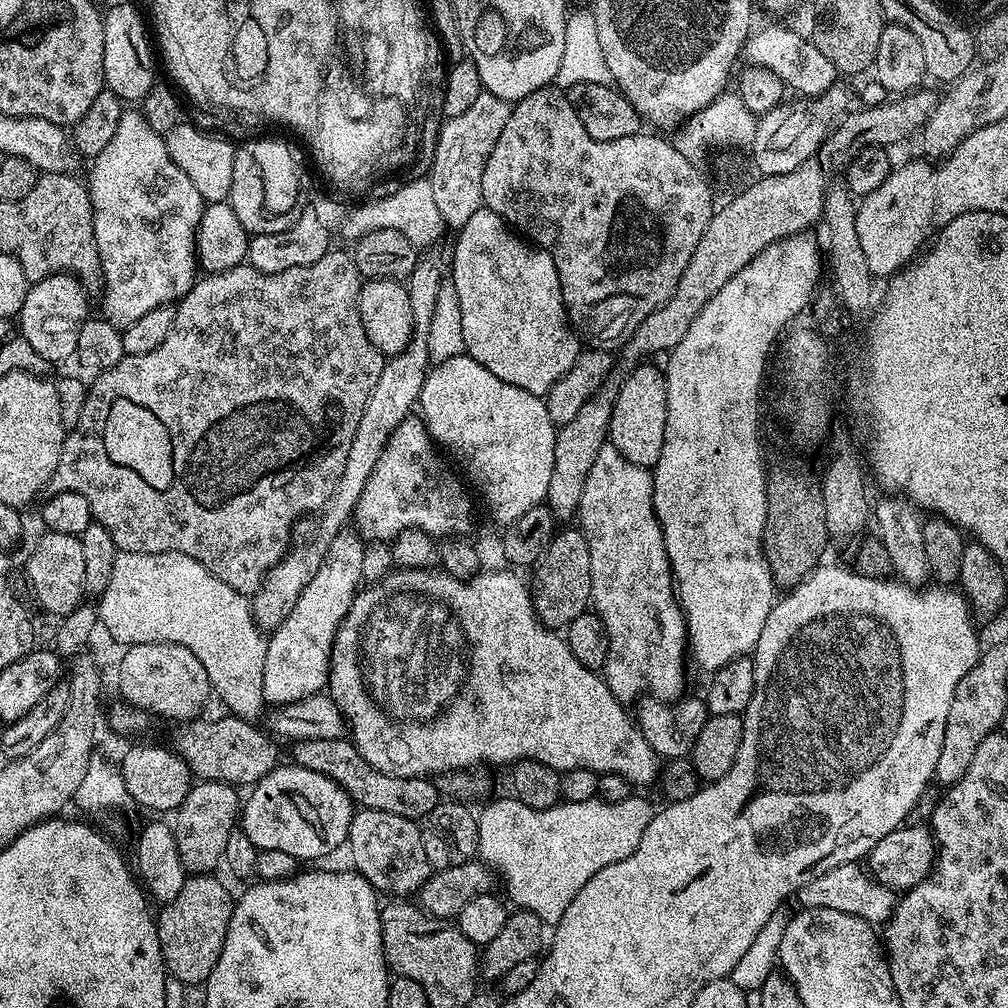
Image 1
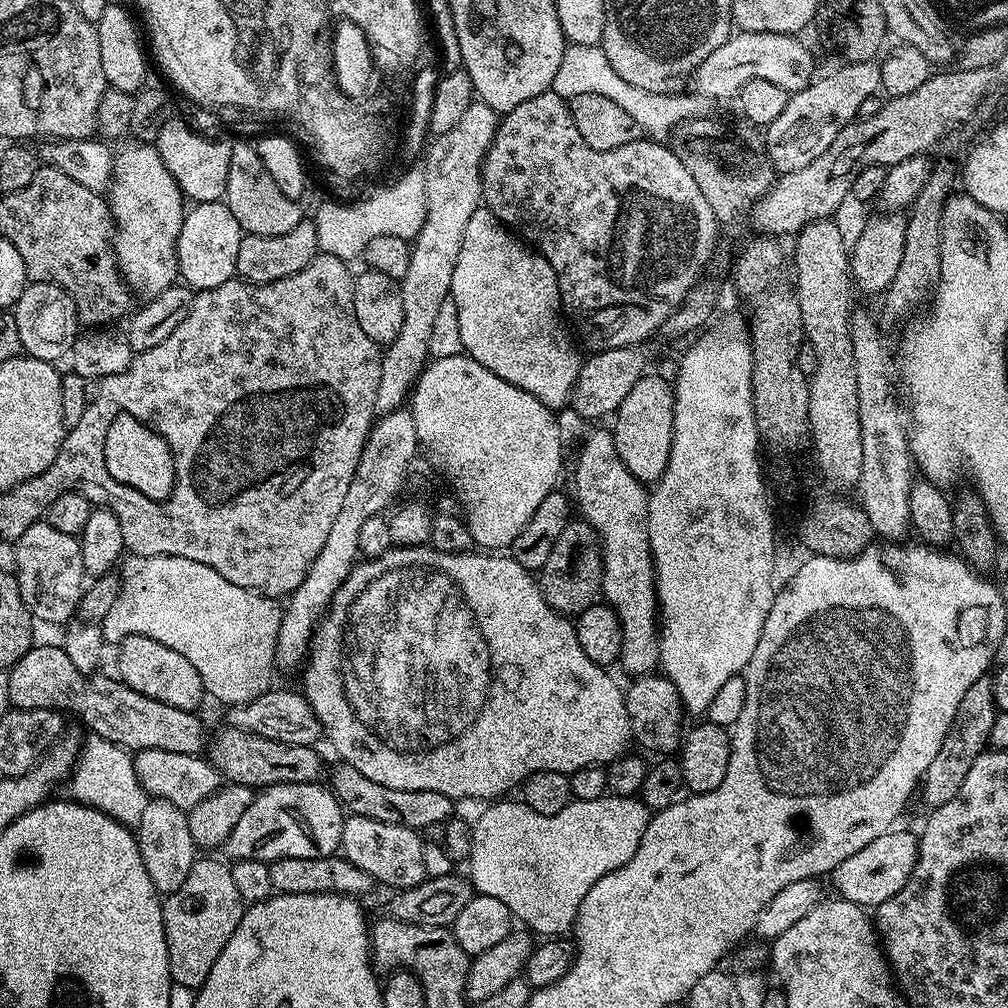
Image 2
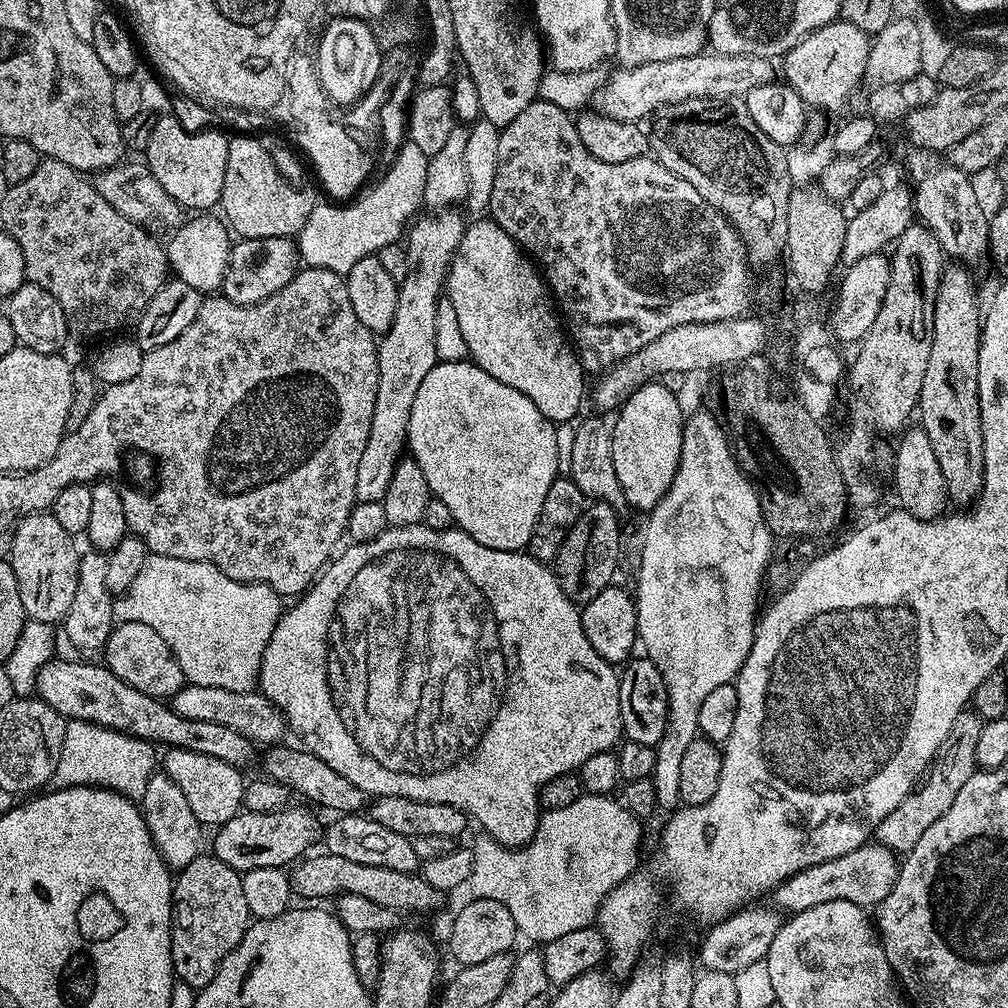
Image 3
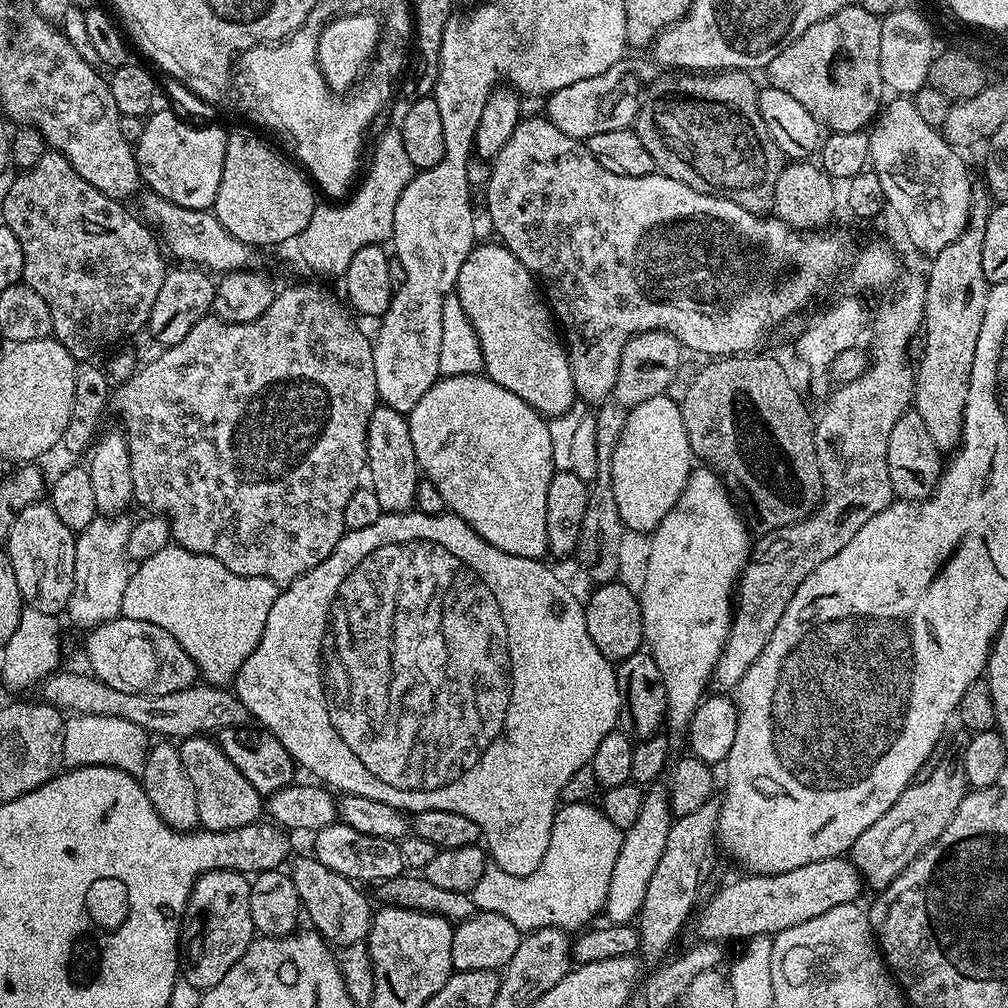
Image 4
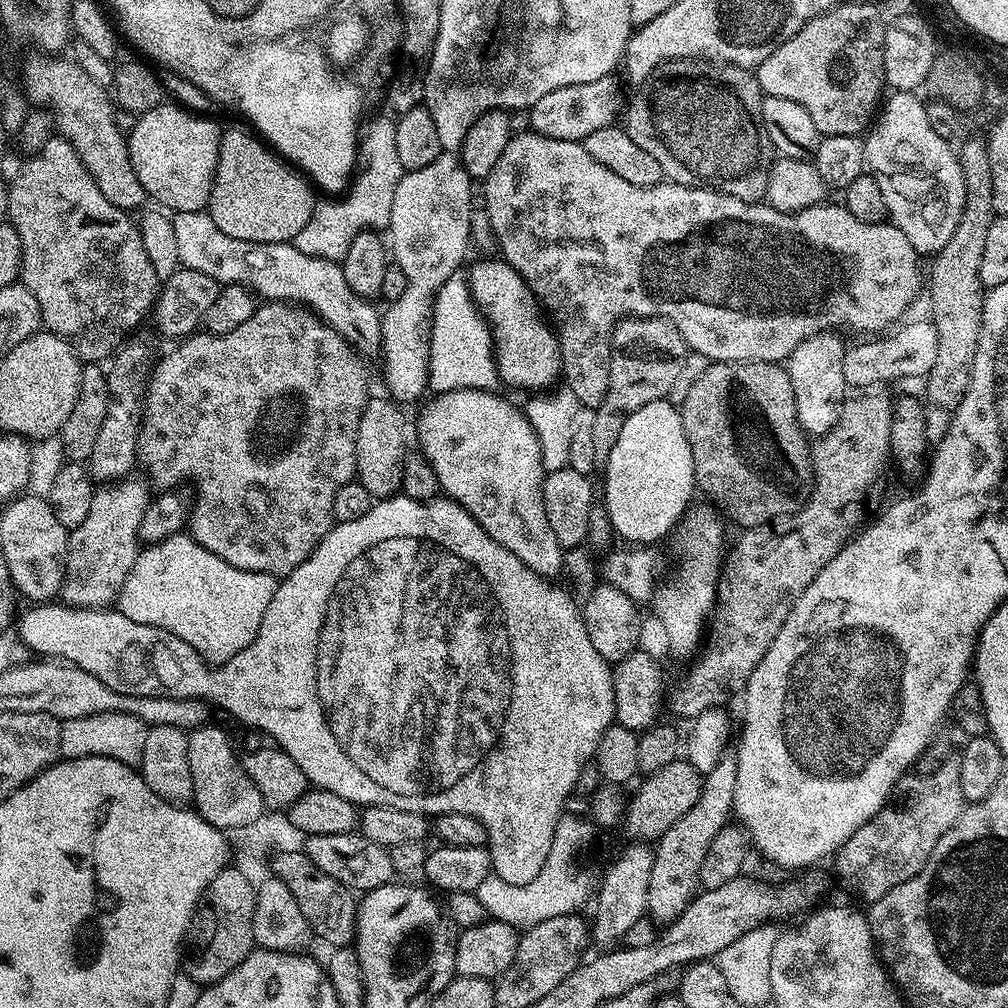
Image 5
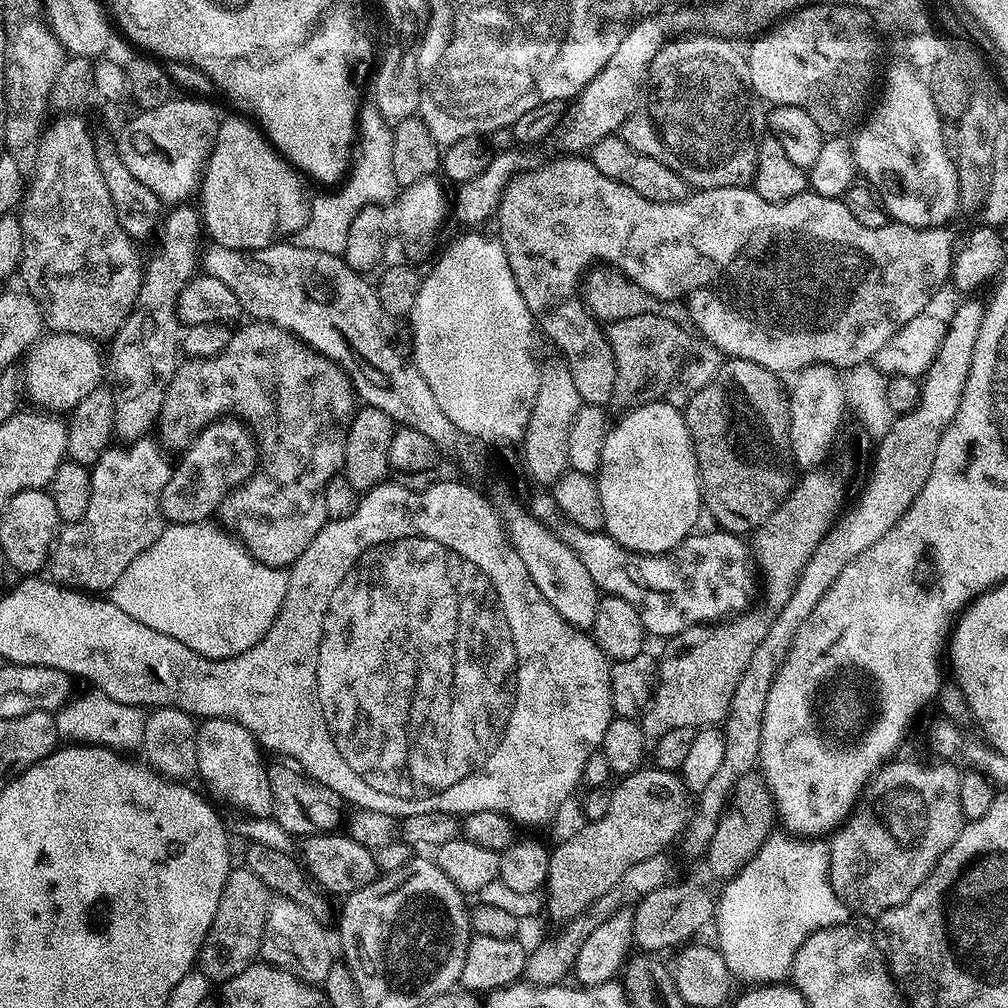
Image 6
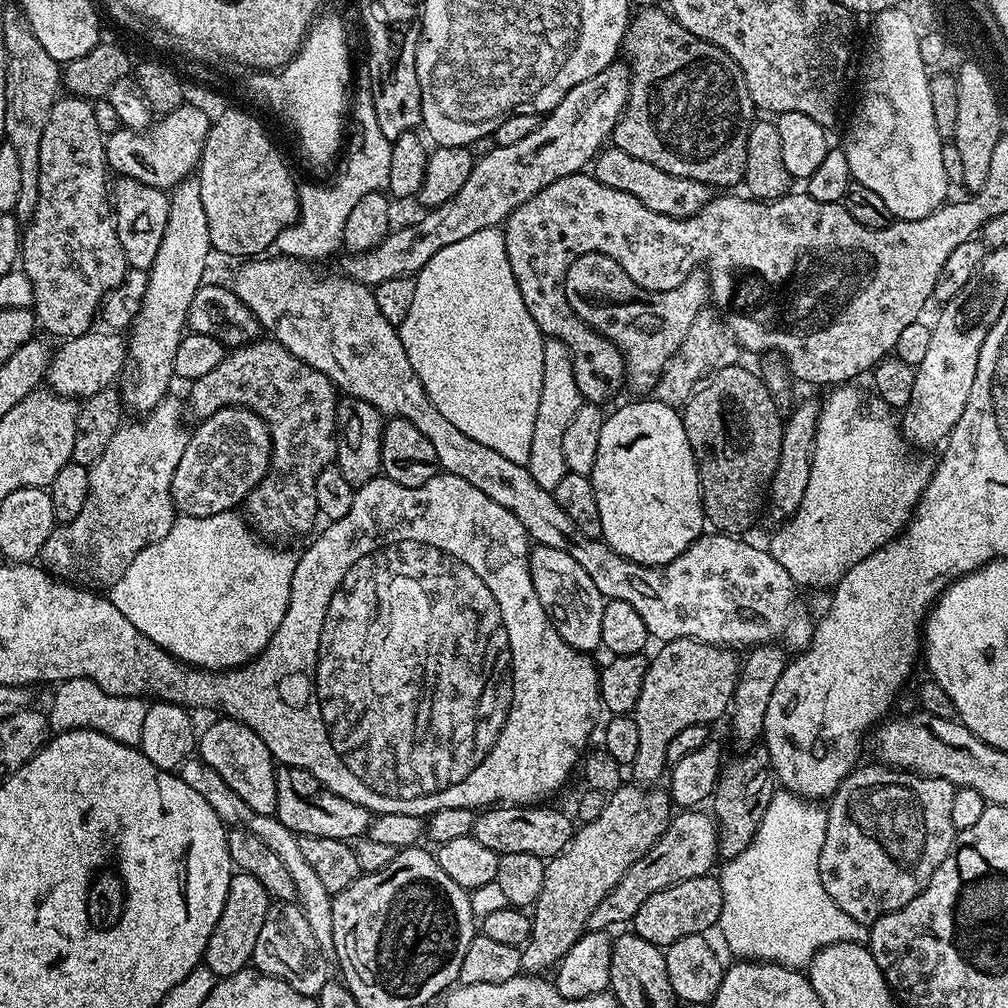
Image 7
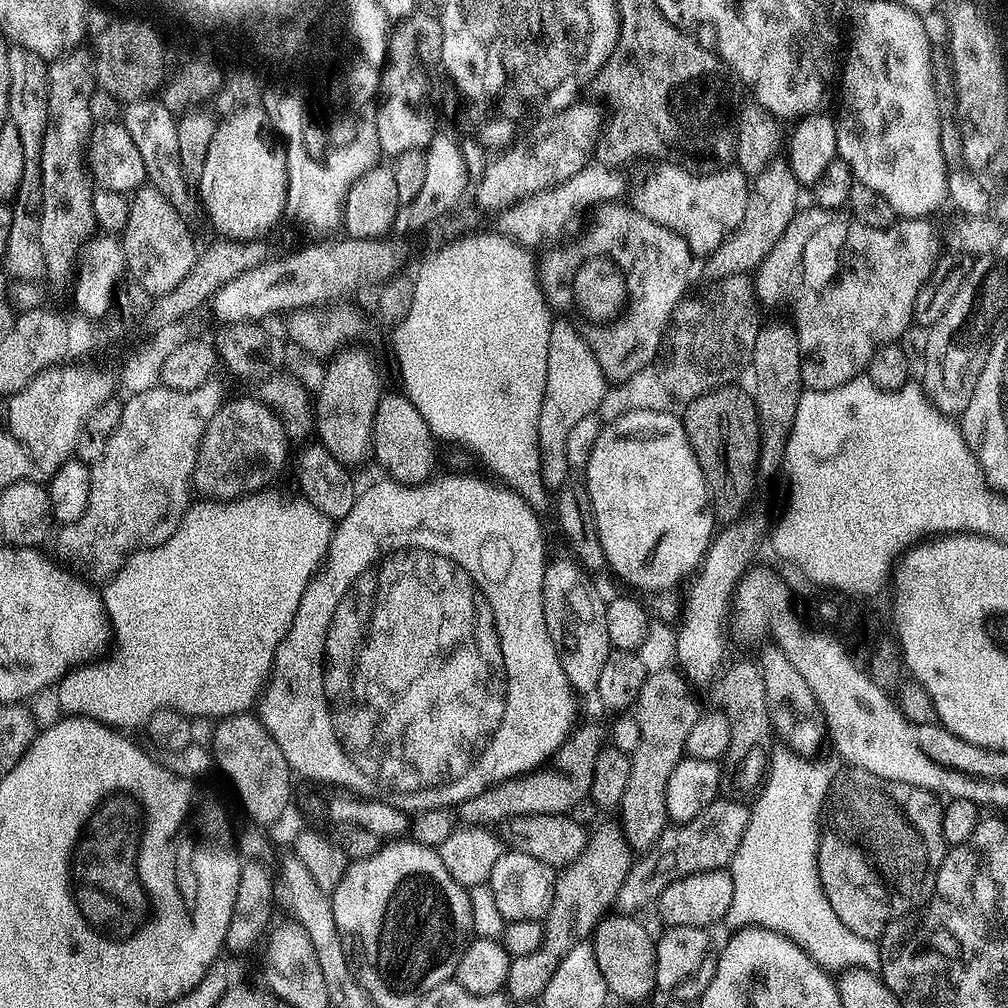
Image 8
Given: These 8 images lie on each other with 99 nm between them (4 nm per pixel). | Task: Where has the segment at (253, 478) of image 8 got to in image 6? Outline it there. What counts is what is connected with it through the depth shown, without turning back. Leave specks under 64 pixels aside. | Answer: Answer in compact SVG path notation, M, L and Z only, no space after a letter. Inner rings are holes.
M238 418L215 420L193 438L181 456L160 495L160 512L165 521L174 524L198 524L215 517L228 493L249 480L258 467L258 445Z

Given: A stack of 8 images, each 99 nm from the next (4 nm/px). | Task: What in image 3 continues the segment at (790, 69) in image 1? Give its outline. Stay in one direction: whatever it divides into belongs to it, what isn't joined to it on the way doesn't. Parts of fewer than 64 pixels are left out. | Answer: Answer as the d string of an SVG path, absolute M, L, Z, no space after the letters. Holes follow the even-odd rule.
M697 54L686 58L670 58L666 62L646 62L646 66L626 68L617 67L617 72L607 77L605 83L592 96L591 107L601 114L614 117L615 120L643 121L665 104L677 104L683 100L694 98L710 98L711 100L726 100L743 97L754 86L773 83L773 61L766 56L721 56L719 54Z

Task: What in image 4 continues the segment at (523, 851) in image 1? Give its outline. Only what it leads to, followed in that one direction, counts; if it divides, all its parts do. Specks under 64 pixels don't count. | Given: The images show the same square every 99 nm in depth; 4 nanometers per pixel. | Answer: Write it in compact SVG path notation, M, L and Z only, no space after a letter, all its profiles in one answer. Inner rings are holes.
M561 803L550 830L546 858L538 862L538 870L534 870L534 874L511 876L501 868L485 867L482 878L478 878L478 886L474 886L470 894L474 906L481 912L510 918L524 934L539 928L583 929L604 911L610 874L614 874L614 862L618 862L623 837L622 829L614 826L595 803Z

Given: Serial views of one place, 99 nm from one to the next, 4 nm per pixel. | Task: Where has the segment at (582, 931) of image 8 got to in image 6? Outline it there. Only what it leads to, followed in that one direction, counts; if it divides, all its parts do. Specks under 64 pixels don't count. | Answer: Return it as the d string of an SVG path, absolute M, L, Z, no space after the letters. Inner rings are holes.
M645 766L623 777L619 783L617 788L611 789L610 810L606 810L602 818L581 823L581 828L565 844L551 849L546 881L546 908L550 911L575 914L586 910L590 902L602 898L602 894L616 887L620 879L632 869L634 862L661 855L665 851L664 847L683 833L690 815L690 793L677 773L667 772L655 766Z

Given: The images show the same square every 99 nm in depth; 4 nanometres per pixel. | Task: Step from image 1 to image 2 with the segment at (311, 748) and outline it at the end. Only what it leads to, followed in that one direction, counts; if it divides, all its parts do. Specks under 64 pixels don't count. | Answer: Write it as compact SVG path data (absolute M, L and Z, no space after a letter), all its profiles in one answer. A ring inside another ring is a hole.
M343 762L337 765L332 772L330 788L336 793L337 800L351 815L374 818L380 822L390 822L396 826L406 826L417 830L432 827L435 829L445 820L453 819L454 802L449 796L430 790L394 790L390 786L378 786L378 782L370 782L366 774L358 774L354 766Z

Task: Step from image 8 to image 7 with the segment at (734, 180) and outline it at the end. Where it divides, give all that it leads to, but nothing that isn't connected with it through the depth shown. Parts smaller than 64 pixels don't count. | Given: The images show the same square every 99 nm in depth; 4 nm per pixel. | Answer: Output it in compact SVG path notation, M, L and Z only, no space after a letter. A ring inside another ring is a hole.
M614 146L600 149L594 161L594 175L598 182L614 190L626 190L626 194L634 194L642 206L650 206L650 210L658 210L658 214L667 216L694 216L708 205L714 195L707 184L666 174L666 170L658 170L658 166L650 166L650 162L642 162L642 158L633 158L626 154L626 150L618 150Z

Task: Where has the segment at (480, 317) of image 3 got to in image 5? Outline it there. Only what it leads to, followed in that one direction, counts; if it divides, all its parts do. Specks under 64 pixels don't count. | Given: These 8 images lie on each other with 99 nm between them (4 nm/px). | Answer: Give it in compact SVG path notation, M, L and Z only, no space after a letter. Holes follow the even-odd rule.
M503 258L495 259L478 261L466 279L477 307L493 331L499 379L516 388L547 389L562 372L560 342L551 323L542 315L530 286Z

